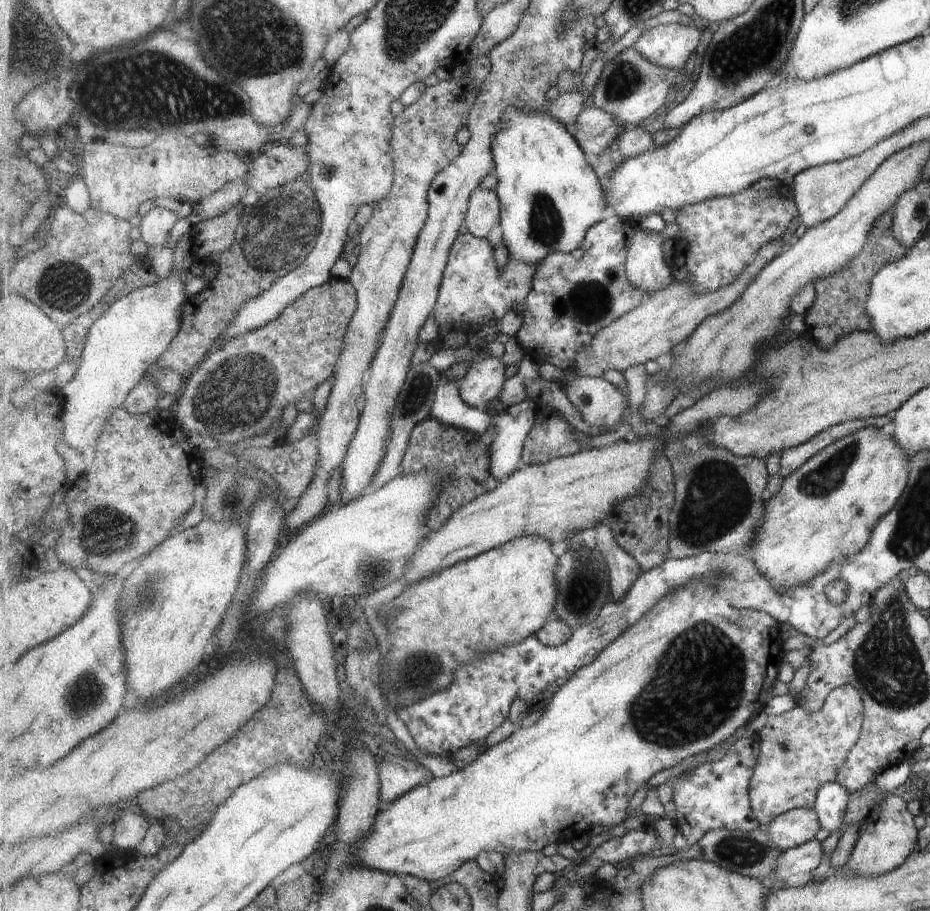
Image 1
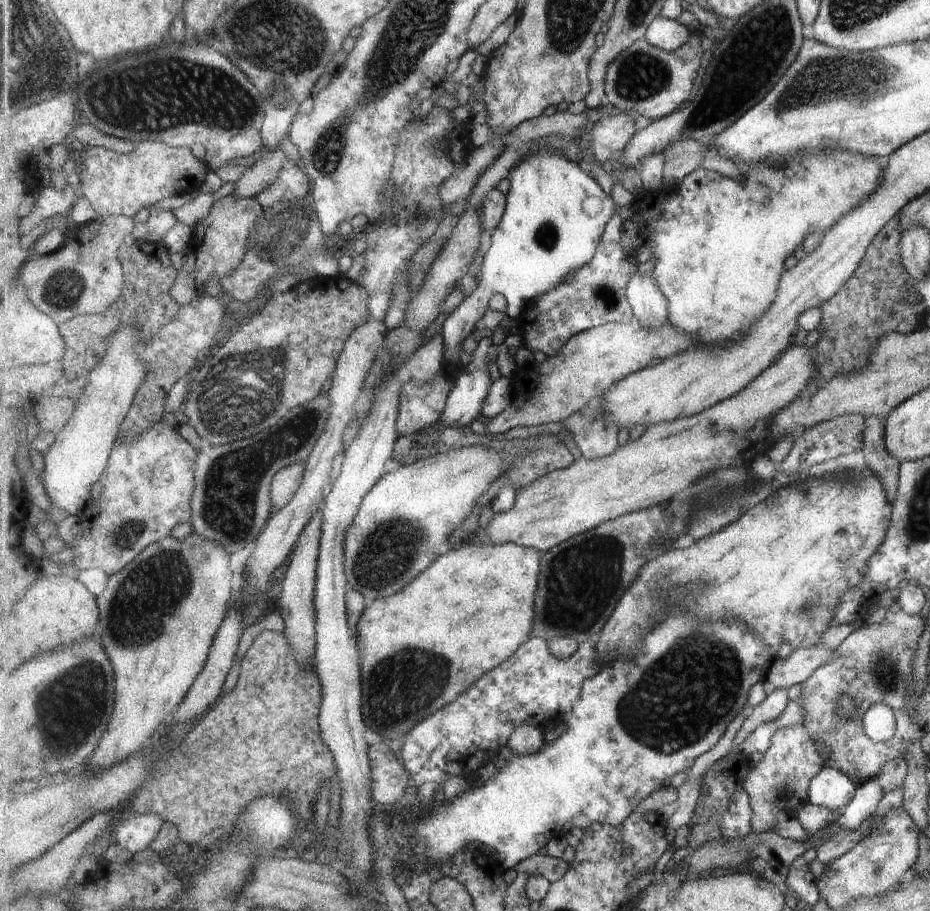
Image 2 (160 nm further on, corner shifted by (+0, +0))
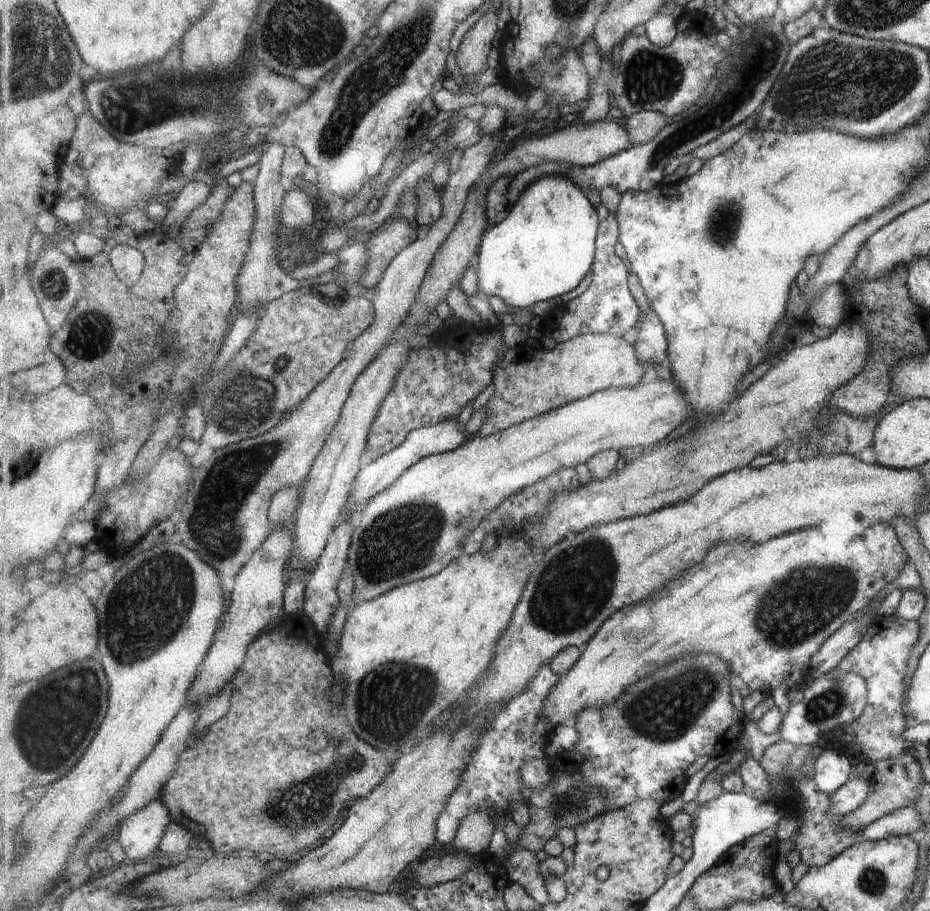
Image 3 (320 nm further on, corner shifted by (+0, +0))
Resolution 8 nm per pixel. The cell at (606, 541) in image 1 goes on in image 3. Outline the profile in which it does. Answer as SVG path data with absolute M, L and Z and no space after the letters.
M881 523L879 526L875 526L875 532L865 532L861 538L855 538L855 540L849 542L849 544L843 544L843 542L829 542L827 536L823 536L817 528L806 528L802 531L795 531L789 535L771 539L769 542L763 544L735 542L718 545L708 553L705 560L702 560L699 564L694 564L694 566L691 567L689 571L686 571L679 579L675 579L674 582L665 587L663 591L656 593L653 596L653 600L647 600L647 604L645 604L645 601L643 603L637 603L630 607L623 608L623 612L614 614L607 621L607 624L604 624L601 630L598 630L594 638L585 646L583 654L577 661L577 664L575 664L566 675L561 676L559 682L552 688L550 695L547 695L542 710L542 717L545 722L547 722L547 728L553 732L563 725L574 723L575 718L589 707L602 709L603 707L609 707L615 704L630 687L637 684L639 680L647 678L649 674L653 674L657 668L663 668L663 666L667 666L667 664L671 664L675 662L675 660L679 660L679 658L685 659L688 655L702 655L703 653L710 653L711 655L718 656L728 663L730 671L742 678L751 693L764 691L769 694L771 690L779 688L781 684L785 685L786 689L800 688L799 682L812 678L811 674L807 674L808 665L810 664L811 658L819 652L822 644L825 643L843 623L849 620L852 613L855 614L855 612L859 612L859 610L865 610L873 596L875 596L885 584L889 584L891 580L895 580L895 578L899 576L899 572L907 560L908 556L901 548L899 541L896 539L894 530L888 523Z

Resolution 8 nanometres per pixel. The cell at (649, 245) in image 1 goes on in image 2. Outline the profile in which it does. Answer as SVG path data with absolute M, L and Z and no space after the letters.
M635 274L627 287L627 294L638 321L648 329L663 327L669 318L669 301L654 278Z

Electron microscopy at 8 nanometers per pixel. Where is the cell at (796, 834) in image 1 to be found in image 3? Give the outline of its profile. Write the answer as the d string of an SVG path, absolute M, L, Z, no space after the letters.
M851 776L847 779L845 784L842 784L833 794L830 796L830 811L845 817L846 814L853 812L856 808L859 808L865 797L868 795L870 786L870 777L862 778L861 776Z

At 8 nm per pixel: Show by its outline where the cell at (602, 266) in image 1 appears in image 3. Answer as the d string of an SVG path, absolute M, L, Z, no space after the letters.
M611 213L609 219L600 224L598 239L596 240L596 255L593 263L592 281L584 293L560 304L563 307L563 316L557 323L550 326L547 323L547 331L558 343L566 343L581 335L593 333L596 335L628 336L628 333L639 324L639 306L633 298L627 280L631 276L630 267L626 260L617 256L615 244L620 242L620 226L616 219L616 213Z

